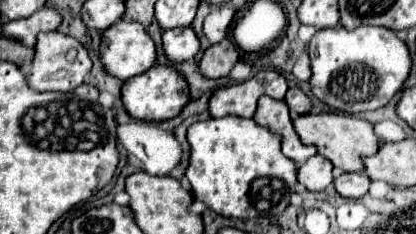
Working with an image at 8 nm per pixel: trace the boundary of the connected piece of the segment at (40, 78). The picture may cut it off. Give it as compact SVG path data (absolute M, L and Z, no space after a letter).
M49 31L49 33L39 33L37 35L37 43L35 43L35 57L33 57L33 65L31 71L27 71L27 83L31 89L35 91L75 91L87 77L87 73L91 71L91 59L85 51L85 47L69 37L63 35L59 31Z

